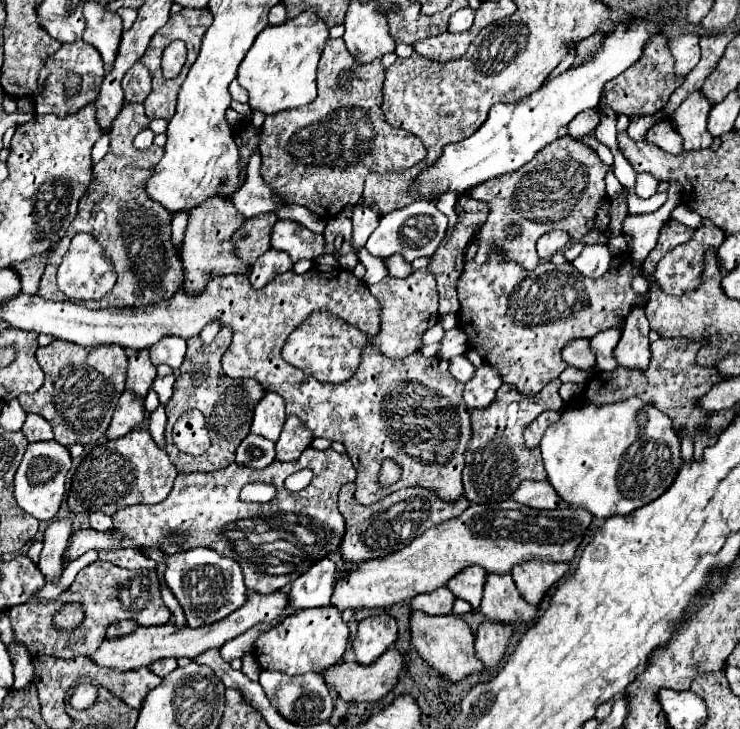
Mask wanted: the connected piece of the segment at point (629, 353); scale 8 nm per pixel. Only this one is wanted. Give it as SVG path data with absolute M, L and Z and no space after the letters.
M635 308L631 316L627 316L625 326L621 330L621 340L615 346L615 358L623 368L643 370L649 364L649 320L643 308Z

